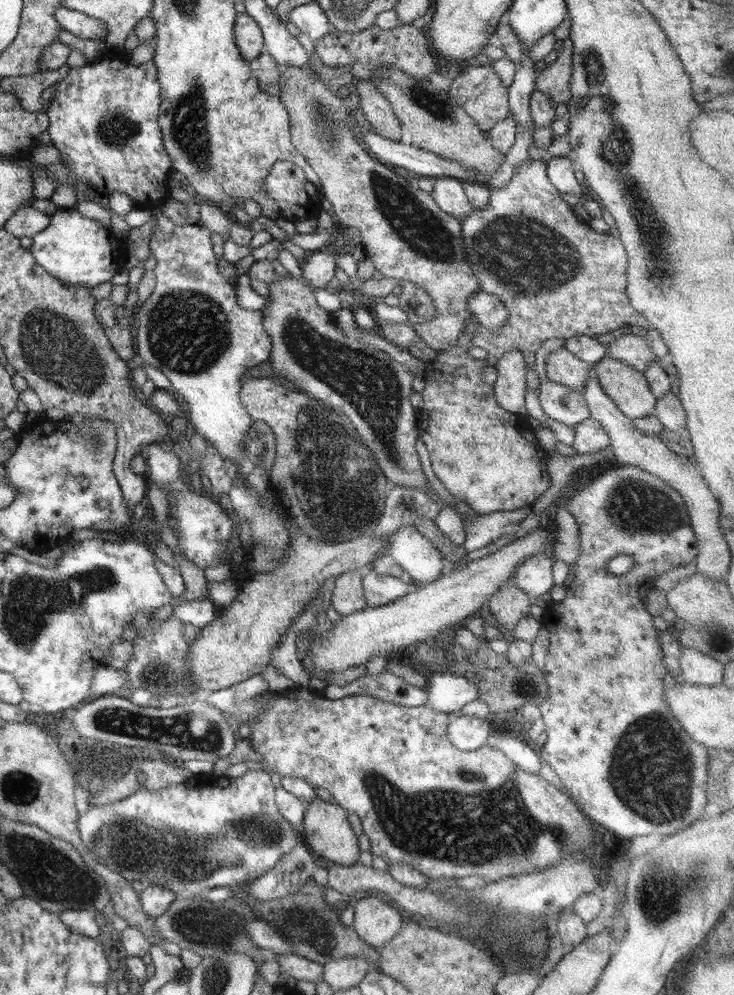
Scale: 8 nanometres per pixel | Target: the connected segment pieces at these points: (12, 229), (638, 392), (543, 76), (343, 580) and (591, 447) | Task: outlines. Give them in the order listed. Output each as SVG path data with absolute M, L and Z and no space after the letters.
M32 206L19 208L5 223L3 229L8 234L22 238L34 236L44 230L49 223L50 216L34 209Z
M607 356L593 366L598 384L628 418L654 414L657 398L643 372Z
M570 38L564 41L564 48L560 50L560 56L536 75L535 90L557 103L567 103L571 99L570 80L573 69L572 54L573 45Z
M364 566L360 570L349 570L335 578L330 604L341 616L367 607L362 584L363 576L367 572L369 572L369 566Z
M592 417L573 427L575 431L572 448L577 454L588 454L606 448L611 443L607 430Z

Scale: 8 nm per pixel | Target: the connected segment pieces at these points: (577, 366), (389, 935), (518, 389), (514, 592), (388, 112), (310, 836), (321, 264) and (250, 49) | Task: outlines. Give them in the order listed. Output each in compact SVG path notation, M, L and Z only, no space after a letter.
M563 346L546 358L546 374L552 382L583 393L591 377L591 368Z
M378 895L359 896L353 900L356 934L379 950L390 942L402 926L402 916L396 906Z
M513 348L497 360L495 367L498 375L493 389L499 405L510 413L526 414L524 395L528 367L523 354Z
M504 581L501 587L489 598L489 606L496 621L511 632L516 629L520 618L528 616L531 604L531 596L508 581Z
M361 79L356 84L360 108L371 124L373 132L387 139L400 140L401 122L397 119L390 101L374 86L374 82Z
M316 797L312 799L306 807L304 813L304 831L302 839L312 851L315 857L324 864L336 863L342 866L350 866L359 862L358 841L354 830L347 819L349 811L339 804L325 802Z
M317 250L307 253L302 265L302 276L310 282L312 287L325 289L334 278L334 270L336 270L335 256L326 250Z
M247 13L237 14L234 40L242 58L248 62L265 51L260 26Z

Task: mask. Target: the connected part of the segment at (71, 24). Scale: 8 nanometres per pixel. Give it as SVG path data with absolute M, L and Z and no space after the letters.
M63 6L56 8L54 19L60 23L62 29L82 39L105 41L108 36L108 27L102 20L88 17L84 13Z

